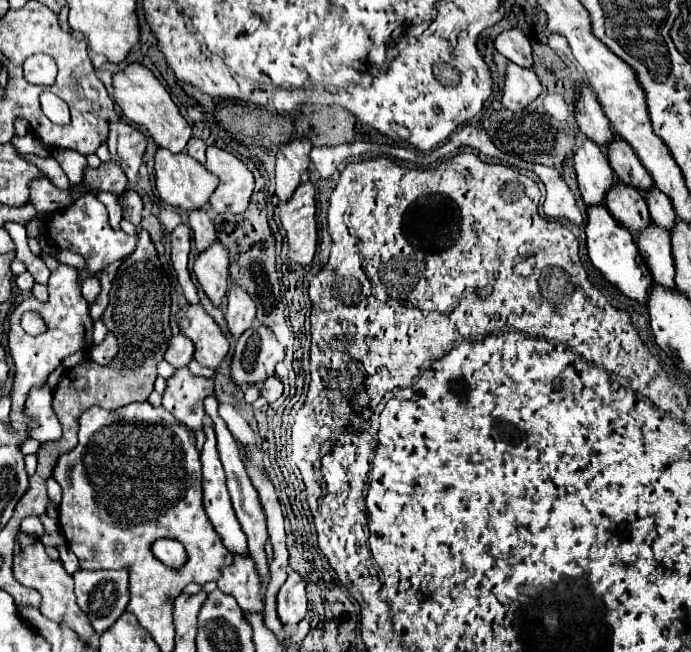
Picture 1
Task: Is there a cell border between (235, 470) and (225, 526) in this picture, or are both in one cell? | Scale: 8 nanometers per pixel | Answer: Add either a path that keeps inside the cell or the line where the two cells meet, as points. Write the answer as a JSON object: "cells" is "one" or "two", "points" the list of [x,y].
{"cells":"two","points":[[213,428],[217,438],[219,457],[227,478],[230,500],[240,521],[240,526],[247,536],[251,557]]}

